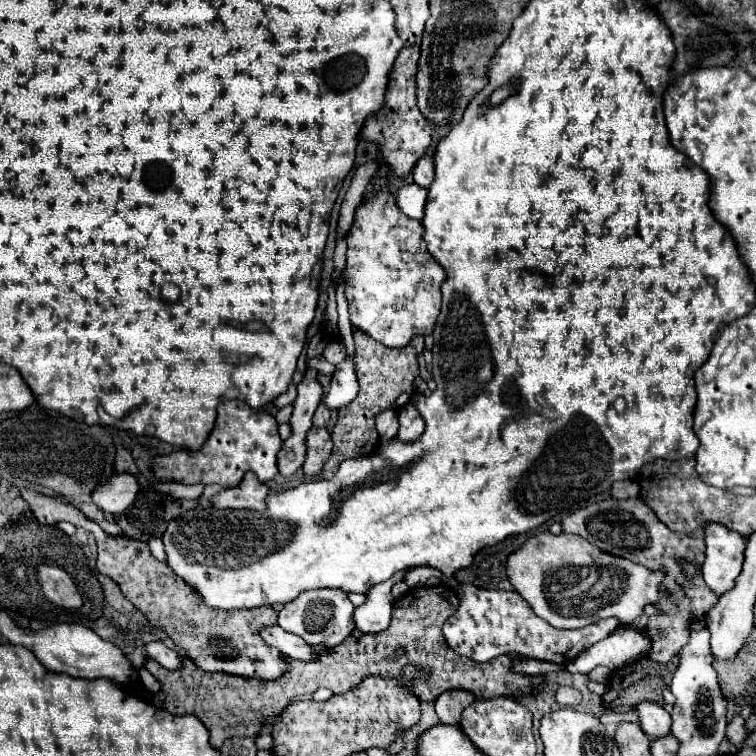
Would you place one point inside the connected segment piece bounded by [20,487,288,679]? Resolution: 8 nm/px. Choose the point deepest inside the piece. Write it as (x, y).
(216, 640)

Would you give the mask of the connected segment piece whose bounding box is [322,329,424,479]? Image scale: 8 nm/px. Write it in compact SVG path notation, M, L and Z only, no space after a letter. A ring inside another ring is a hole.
M354 329L354 341L356 341L354 365L356 365L356 375L360 381L360 393L352 403L338 409L338 421L330 433L334 449L332 449L330 459L324 465L324 471L322 471L324 479L330 479L338 471L338 465L344 459L364 457L378 447L378 433L374 427L374 417L388 407L396 407L398 403L404 403L406 397L408 399L412 397L414 379L418 375L416 357L424 349L422 337L414 337L414 341L410 341L406 349L386 349L384 345L378 345L376 341L366 337L364 333L356 333L356 329Z

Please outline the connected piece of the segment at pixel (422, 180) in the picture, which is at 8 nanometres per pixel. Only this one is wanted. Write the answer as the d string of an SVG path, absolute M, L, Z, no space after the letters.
M426 155L420 159L416 167L412 169L412 177L414 177L414 183L422 185L422 187L430 187L432 181L434 181L434 159L430 155Z

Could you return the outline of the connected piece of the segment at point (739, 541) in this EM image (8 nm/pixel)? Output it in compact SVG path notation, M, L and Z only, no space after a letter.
M710 521L706 525L706 559L702 563L702 577L706 585L724 595L734 587L744 563L744 537L730 533L724 525Z

